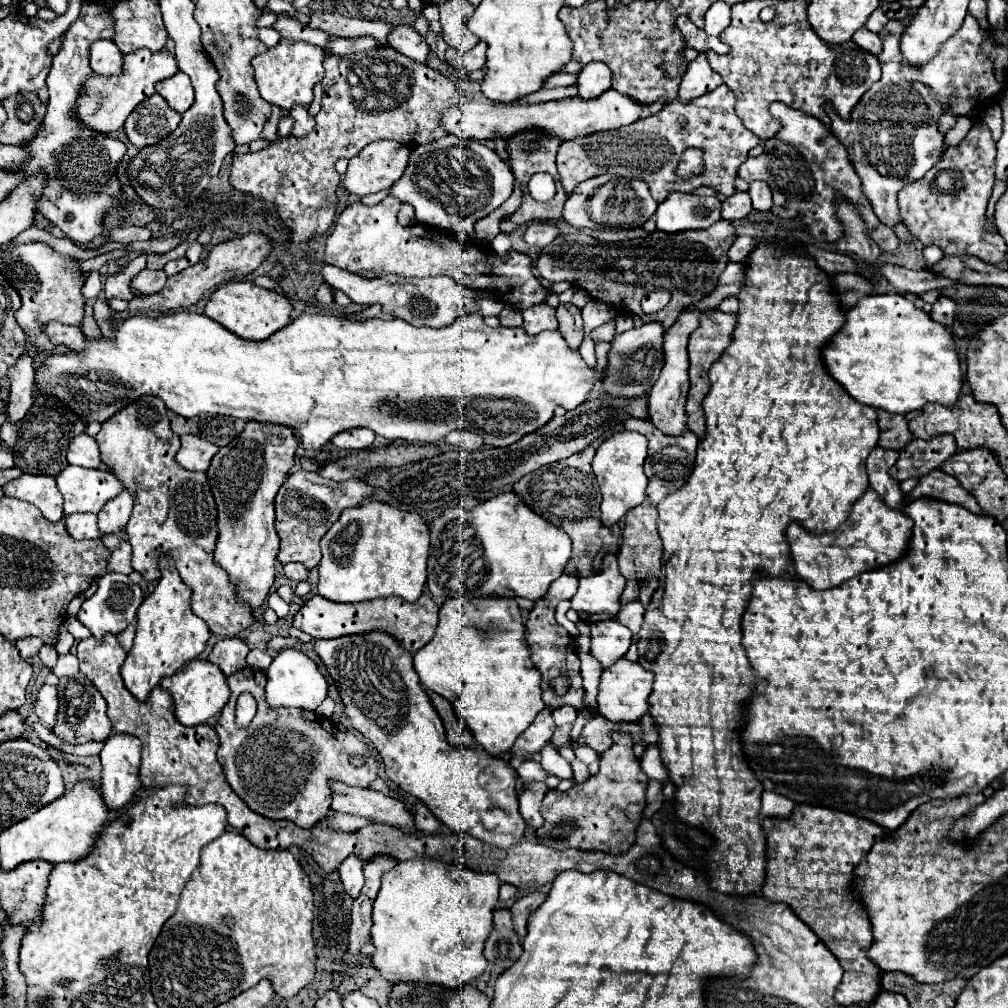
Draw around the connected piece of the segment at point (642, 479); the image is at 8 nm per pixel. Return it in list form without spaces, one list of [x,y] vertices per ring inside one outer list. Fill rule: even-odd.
[[[620,430],[606,438],[592,460],[592,470],[598,480],[600,492],[602,492],[602,522],[604,524],[616,524],[632,506],[638,506],[646,496],[648,478],[644,474],[644,460],[646,460],[646,436],[640,432]]]

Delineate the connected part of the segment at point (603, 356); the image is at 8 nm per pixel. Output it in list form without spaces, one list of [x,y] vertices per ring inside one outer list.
[[[600,342],[595,346],[595,354],[597,359],[597,364],[595,369],[600,372],[606,366],[607,362],[607,355],[610,350],[610,343],[607,342]]]

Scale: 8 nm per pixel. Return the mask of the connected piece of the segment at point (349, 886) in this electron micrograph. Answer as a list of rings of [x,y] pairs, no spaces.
[[[352,854],[352,856],[348,856],[348,858],[340,864],[340,868],[338,868],[340,880],[342,880],[342,884],[344,884],[344,890],[346,890],[352,898],[356,898],[356,896],[360,894],[362,886],[364,886],[362,866],[364,866],[362,858],[358,858],[356,854]]]

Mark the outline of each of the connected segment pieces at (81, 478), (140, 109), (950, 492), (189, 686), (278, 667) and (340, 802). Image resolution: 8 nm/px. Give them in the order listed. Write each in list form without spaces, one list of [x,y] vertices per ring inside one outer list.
[[[68,466],[56,482],[64,496],[64,514],[98,512],[106,500],[118,496],[124,488],[112,472],[82,466]]]
[[[154,94],[132,110],[124,128],[128,140],[134,146],[144,148],[150,144],[158,144],[160,140],[170,136],[178,128],[178,124],[180,114],[176,114],[160,94]]]
[[[934,470],[934,472],[922,476],[918,486],[908,494],[910,500],[920,498],[920,496],[946,500],[950,504],[960,504],[960,506],[968,508],[970,512],[974,512],[974,514],[984,514],[980,504],[976,502],[976,498],[968,490],[962,488],[958,478],[950,476],[950,474],[942,472],[942,470]]]
[[[192,660],[186,666],[182,666],[176,674],[162,678],[160,682],[174,698],[174,712],[180,724],[184,726],[200,726],[208,722],[212,716],[220,714],[230,698],[230,688],[226,682],[226,676],[222,676],[220,668],[210,664],[208,660]]]
[[[282,650],[272,660],[268,672],[266,672],[266,702],[272,708],[304,708],[304,710],[316,710],[318,704],[326,698],[328,682],[318,672],[318,666],[314,660],[310,660],[300,650]]]
[[[330,780],[330,790],[332,790],[332,808],[338,812],[358,814],[372,822],[398,826],[410,834],[416,832],[412,814],[396,798],[390,798],[372,788],[348,786],[338,780]]]

